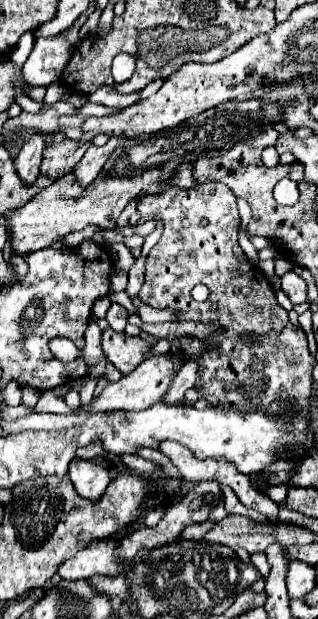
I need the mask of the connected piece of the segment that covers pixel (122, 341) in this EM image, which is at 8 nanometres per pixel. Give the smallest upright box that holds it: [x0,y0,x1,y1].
[101,327,149,375]

